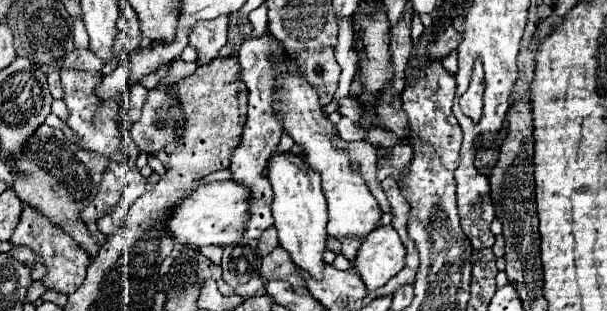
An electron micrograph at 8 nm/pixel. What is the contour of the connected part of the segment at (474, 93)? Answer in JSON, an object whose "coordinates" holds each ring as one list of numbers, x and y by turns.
{"coordinates":[[479,61,473,69,471,85,469,85,467,93,461,97,461,111,475,121,481,117,481,109,483,109,481,97,483,97,483,67,481,67,481,61]]}

